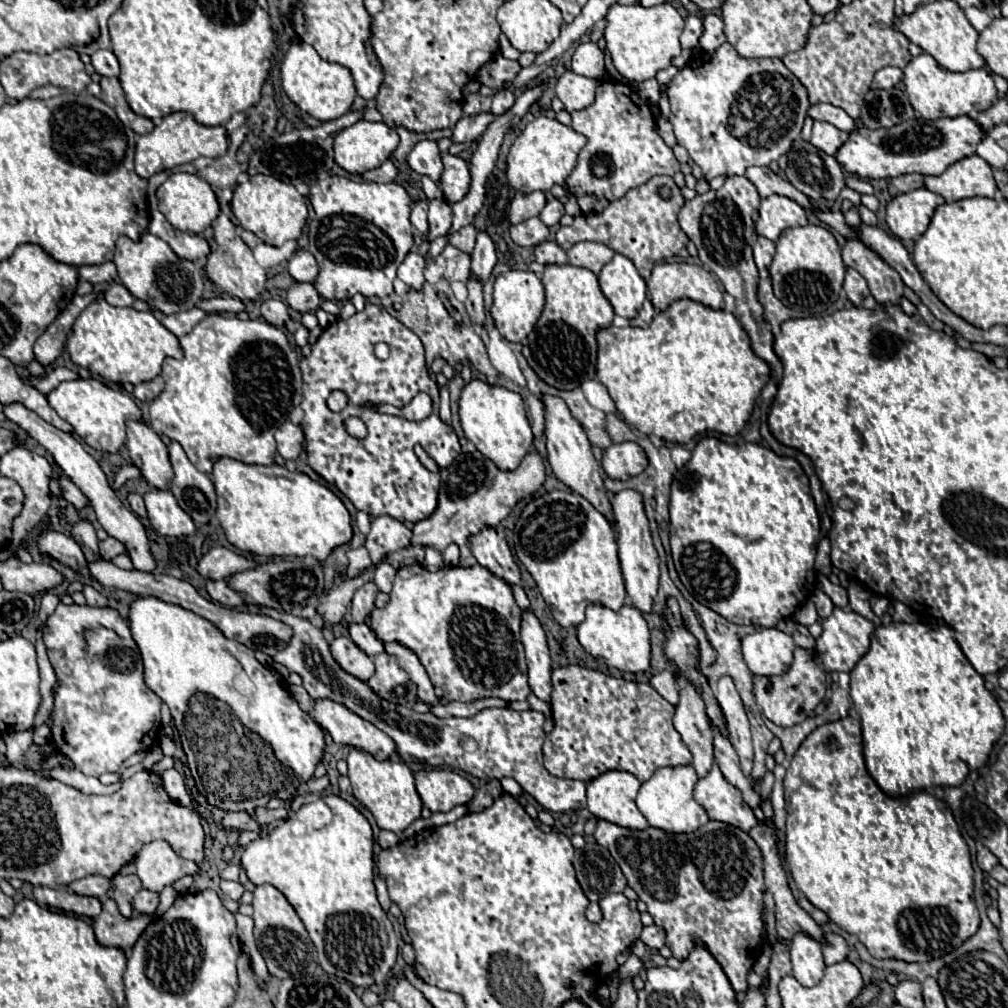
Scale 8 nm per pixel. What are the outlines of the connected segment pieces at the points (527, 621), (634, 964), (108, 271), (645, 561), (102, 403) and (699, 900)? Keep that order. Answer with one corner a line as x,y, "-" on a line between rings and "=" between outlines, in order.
533,612
523,614
521,642
523,642
525,654
527,654
528,684
539,700
549,704
551,692
553,692
549,648
547,648
545,632
543,632
539,620
533,616
=
627,950
627,954
629,954
629,960
621,966
621,980
637,976
641,972
641,968
643,968
643,962
635,954
631,954
629,950
=
113,262
101,266
79,266
79,280
91,284
105,284
105,282
113,282
115,278
117,278
117,268
=
623,490
615,494
613,498
613,514
615,514
615,530
617,530
617,544
619,544
619,560
621,560
621,570
625,578
625,588
627,594
637,610
643,614
653,610
653,600
657,596
659,588
659,556
651,540
649,532
649,522
643,510
641,494
635,490
=
71,380
61,382
55,390
47,394
49,406
73,426
73,432
81,436
91,448
115,454
127,442
127,420
143,420
141,408
135,400
123,392
115,392
107,388
101,380
=
597,820
597,826
595,826
595,832
593,832
595,840
599,846
603,848
609,848
611,856
615,858
615,862
621,866
627,882
629,882
629,888
633,888
639,896
639,900
643,900
647,904
647,912
653,916
655,924
661,926
665,932
667,932
667,946
671,948
673,956
677,960
685,960
691,950
695,946
703,946
711,952
711,956
719,962
719,966
723,968
723,972
727,974
731,986
735,992
745,992
747,990
747,972
749,968
755,964
757,956
759,956
759,942
761,942
761,934
763,934
763,922
761,922
761,912
763,912
763,890
765,890
765,882
763,882
763,856
759,852
759,846
753,842
753,838
745,832
739,832
739,828
731,828
729,824
719,824
715,820
709,820
703,828
691,832
691,834
667,834
659,828
645,828
645,830
629,830
629,828
621,828
617,824
611,824
607,820

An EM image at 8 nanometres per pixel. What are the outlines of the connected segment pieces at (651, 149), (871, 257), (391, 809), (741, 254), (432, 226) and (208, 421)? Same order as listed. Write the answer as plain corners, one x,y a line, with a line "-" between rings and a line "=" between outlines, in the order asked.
601,82
593,106
573,112
573,130
587,136
587,144
579,152
575,170
565,180
575,196
605,196
607,200
621,198
627,190
645,184
651,176
673,176
679,162
673,150
661,140
655,128
655,118
647,102
633,88
619,82
=
847,240
843,246
843,262
849,268
855,268
869,284
871,296
887,306
887,304
899,304
903,298
905,284
901,282
899,274
893,268
887,268
875,252
871,252
867,246
863,246
859,240
=
351,750
347,756
349,780
353,786
353,796
375,816
377,826
395,834
401,834
411,822
421,818
421,798
415,790
415,778
407,764
403,762
379,762
363,750
=
729,176
723,188
719,188
717,192
709,190
707,194
701,194
685,202
685,206
679,212
679,224
683,232
689,236
689,240
693,240
693,244
697,246
699,258
705,264
705,268
713,272
723,284
723,288
735,298
735,316
745,328
745,332
749,334
753,352
761,360
765,360
771,368
771,378
761,392
761,398
763,398
761,410
763,414
767,414
769,404
775,398
783,368
781,368
781,360
773,352
771,324
767,322
763,306
757,296
759,294
759,272
753,262
751,244
755,244
757,240
755,220
759,216
759,206
761,206
761,198
757,194
757,188
743,176
=
435,198
429,202
429,234
427,234
427,240
423,242
423,246
419,248
421,254
425,254
429,250
429,242
433,238
445,236
449,232
451,220
453,220
453,210
447,200
=
209,314
203,324
197,324
187,336
179,338
185,352
181,362
167,358
163,362
165,390
151,402
149,426
159,436
169,436
179,442
191,464
205,472
213,472
213,464
227,456
245,464
269,466
275,462
275,438
273,432
289,418
295,402
301,402
301,372
299,352
291,350
287,336
261,320
221,318

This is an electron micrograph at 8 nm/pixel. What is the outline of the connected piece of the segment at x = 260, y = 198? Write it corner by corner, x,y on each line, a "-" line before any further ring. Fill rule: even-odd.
265,174
251,176
245,182
233,186
231,208
241,228
257,234
265,244
271,246
283,246
289,240
297,240
307,222
307,204
295,186

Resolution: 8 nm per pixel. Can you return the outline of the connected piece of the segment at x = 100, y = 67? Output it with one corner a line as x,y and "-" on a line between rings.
97,50
91,54
91,64
101,76
119,76
119,62
111,50

